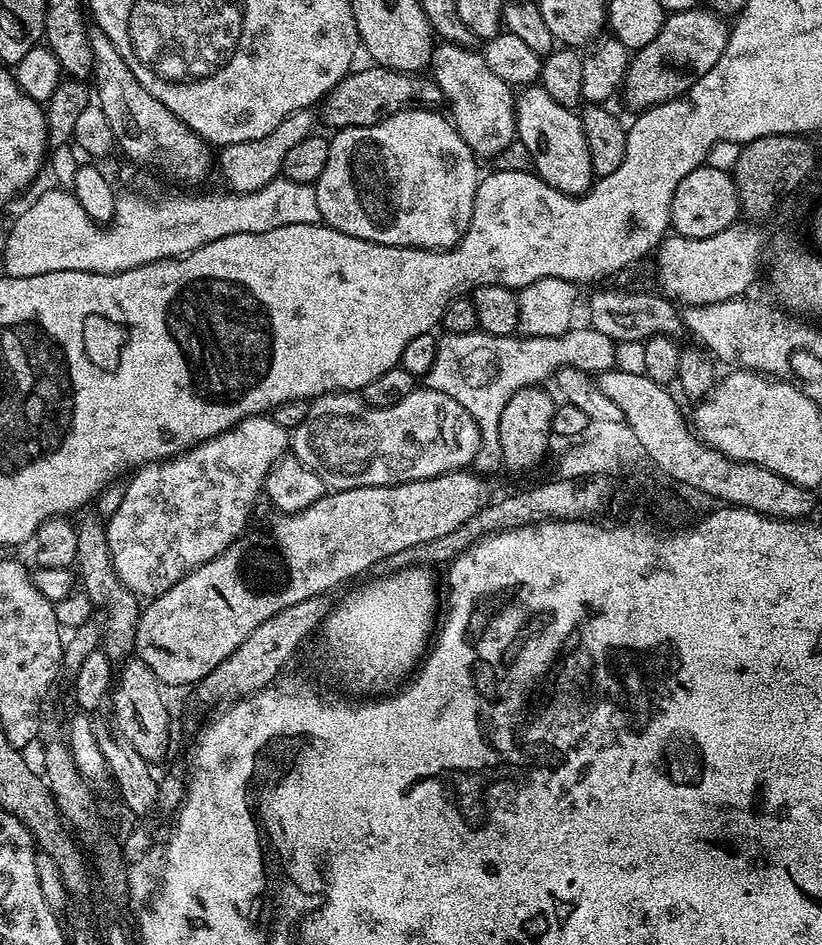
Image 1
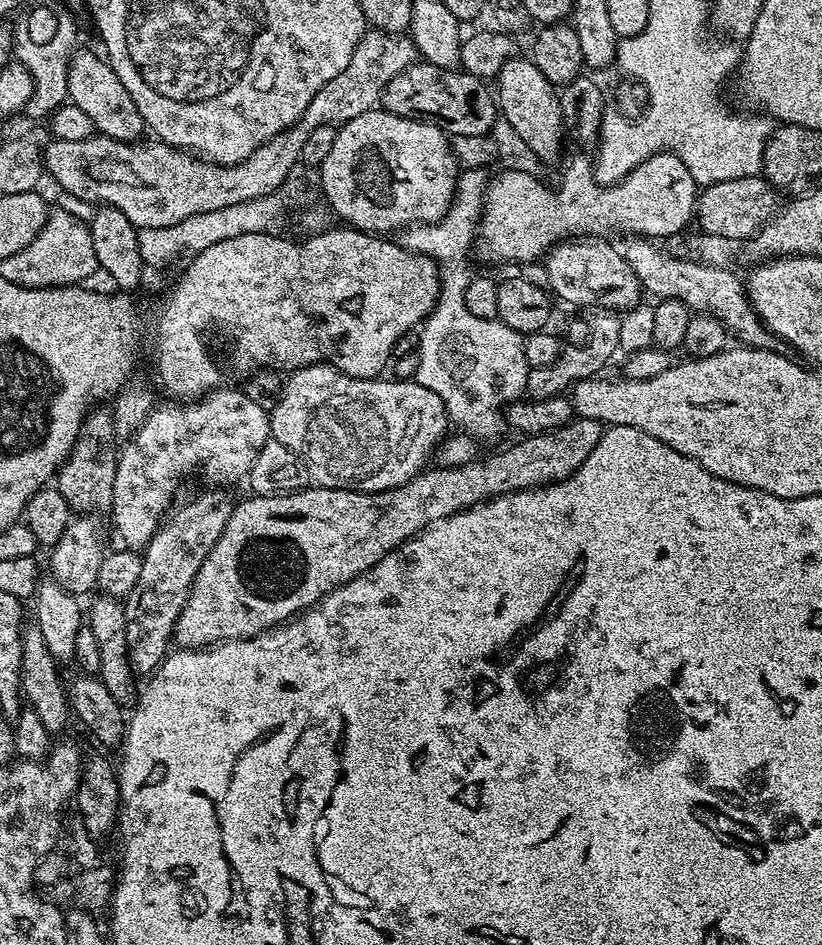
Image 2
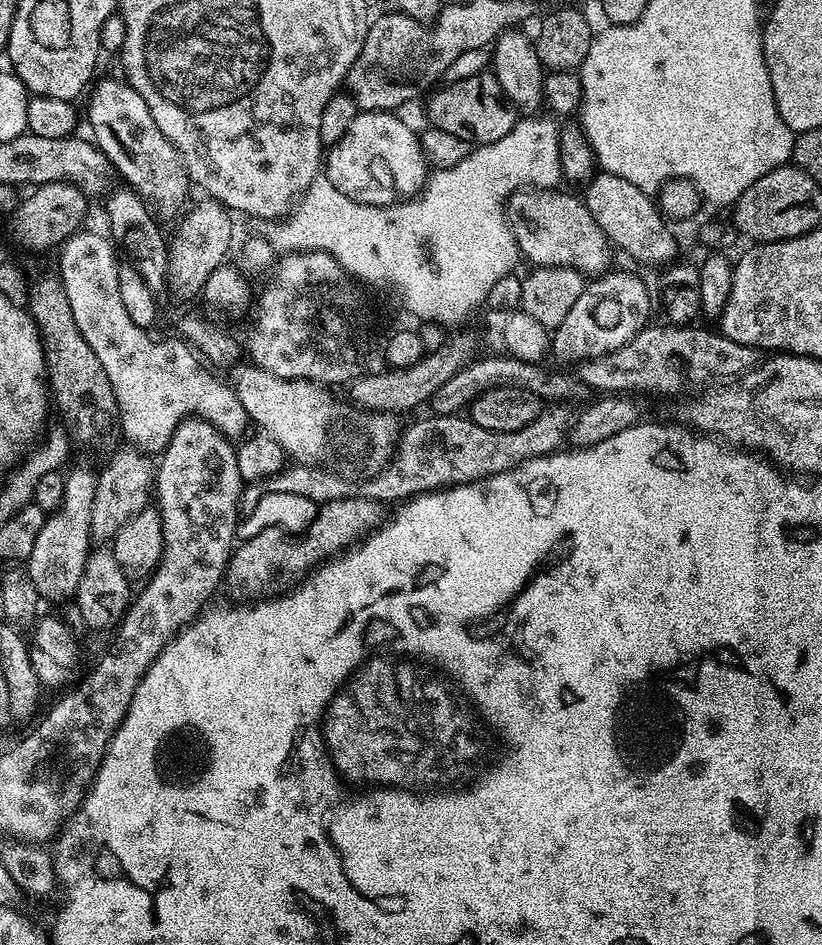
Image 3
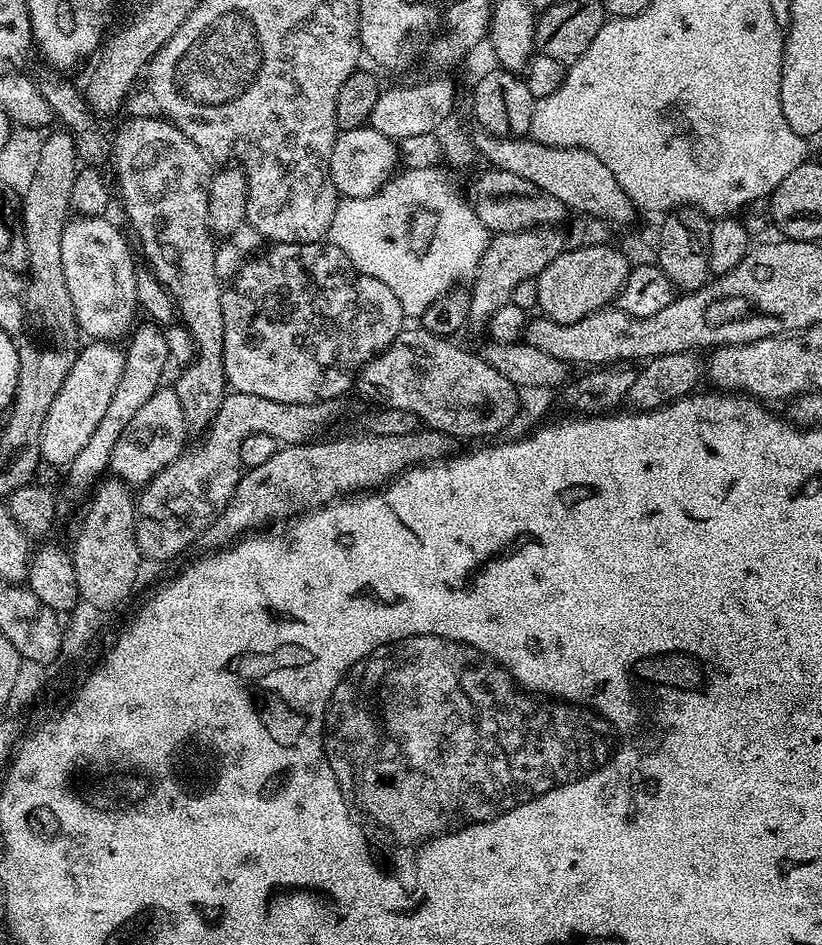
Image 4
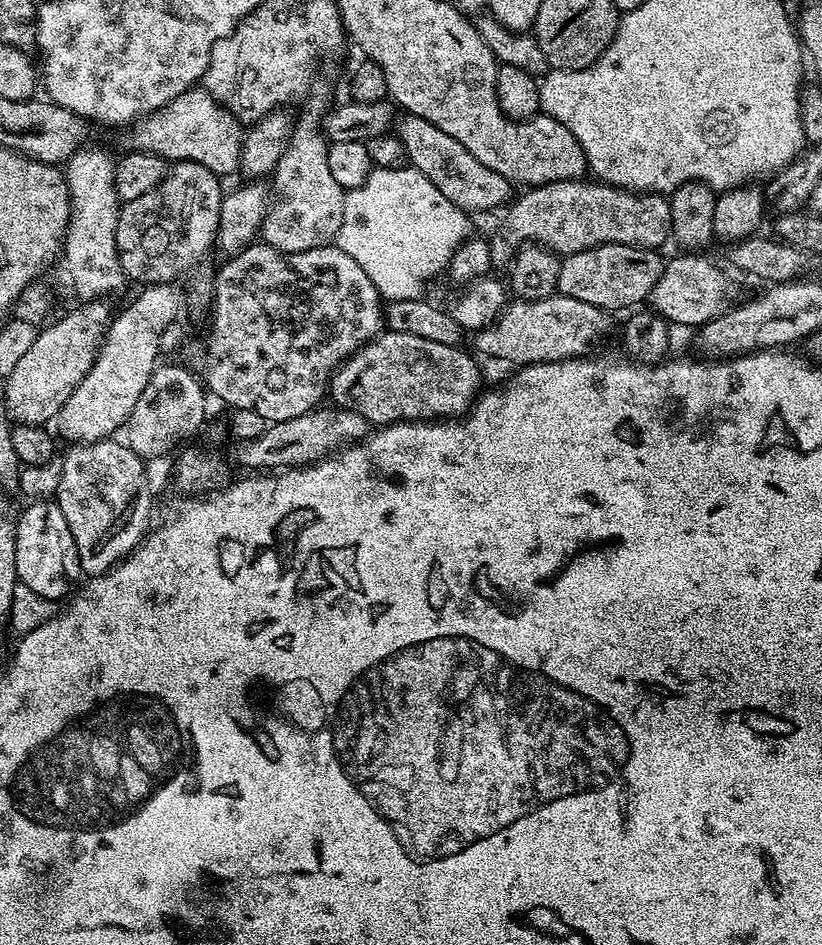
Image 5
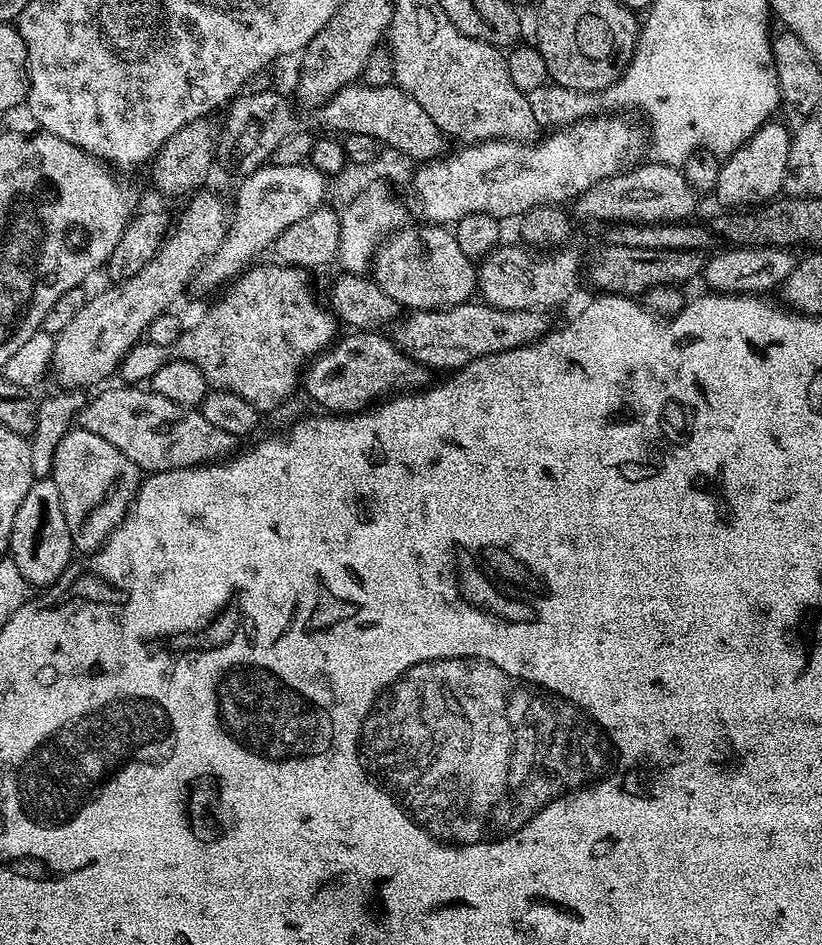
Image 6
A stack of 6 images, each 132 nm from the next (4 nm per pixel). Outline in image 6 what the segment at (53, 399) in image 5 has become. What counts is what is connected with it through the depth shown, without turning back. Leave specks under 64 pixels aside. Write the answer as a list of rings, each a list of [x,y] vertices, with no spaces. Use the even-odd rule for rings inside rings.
[[[200,190],[187,197],[184,209],[180,212],[180,217],[174,220],[174,227],[165,236],[160,249],[130,278],[113,283],[112,288],[105,292],[100,292],[97,296],[89,295],[85,305],[74,315],[74,318],[67,323],[66,328],[55,337],[56,345],[52,351],[50,372],[56,375],[56,380],[61,389],[88,390],[91,384],[96,384],[99,380],[104,380],[108,375],[115,373],[123,362],[124,356],[136,344],[140,343],[142,337],[147,333],[151,323],[159,315],[169,311],[171,305],[184,292],[184,287],[191,285],[195,281],[196,273],[200,271],[200,265],[218,250],[218,246],[223,242],[224,235],[228,233],[230,223],[229,205],[224,205],[224,200],[220,196],[215,196],[209,190]]]

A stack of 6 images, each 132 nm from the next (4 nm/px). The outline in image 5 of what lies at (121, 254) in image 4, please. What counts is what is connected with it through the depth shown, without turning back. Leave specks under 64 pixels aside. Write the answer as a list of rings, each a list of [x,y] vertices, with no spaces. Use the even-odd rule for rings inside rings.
[[[85,146],[78,149],[67,160],[63,169],[64,180],[68,183],[68,193],[72,199],[72,216],[68,220],[68,233],[64,238],[62,250],[63,263],[68,263],[68,272],[72,275],[72,284],[76,292],[85,301],[97,298],[108,298],[111,292],[119,290],[126,284],[126,277],[122,266],[118,262],[118,246],[116,245],[116,231],[118,230],[118,214],[122,201],[116,196],[116,160],[104,148]]]

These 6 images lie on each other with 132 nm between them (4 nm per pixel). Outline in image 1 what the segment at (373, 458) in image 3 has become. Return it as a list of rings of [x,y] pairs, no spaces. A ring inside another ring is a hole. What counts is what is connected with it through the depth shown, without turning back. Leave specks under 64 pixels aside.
[[[427,386],[421,388],[415,388],[390,407],[380,408],[368,404],[357,393],[325,392],[308,404],[302,422],[291,431],[291,453],[331,491],[404,484],[469,467],[476,460],[481,444],[480,428],[454,398]]]

